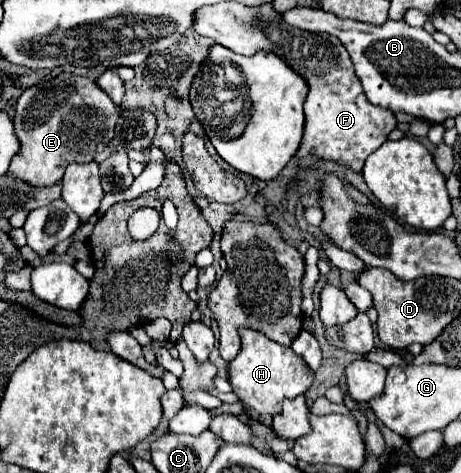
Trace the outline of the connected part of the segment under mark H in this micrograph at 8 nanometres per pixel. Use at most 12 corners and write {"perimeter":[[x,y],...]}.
{"perimeter":[[240,329],[230,385],[260,417],[306,393],[314,373],[290,347]]}

